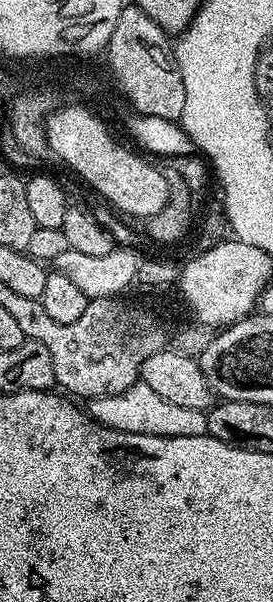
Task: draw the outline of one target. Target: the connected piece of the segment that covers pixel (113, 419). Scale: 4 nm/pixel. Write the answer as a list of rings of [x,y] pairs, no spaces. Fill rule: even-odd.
[[[141,382],[121,390],[121,394],[109,394],[93,398],[89,402],[89,415],[92,420],[107,428],[116,428],[133,434],[153,434],[154,436],[205,436],[207,435],[207,412],[193,410],[189,406],[177,406],[161,398],[150,386]]]

